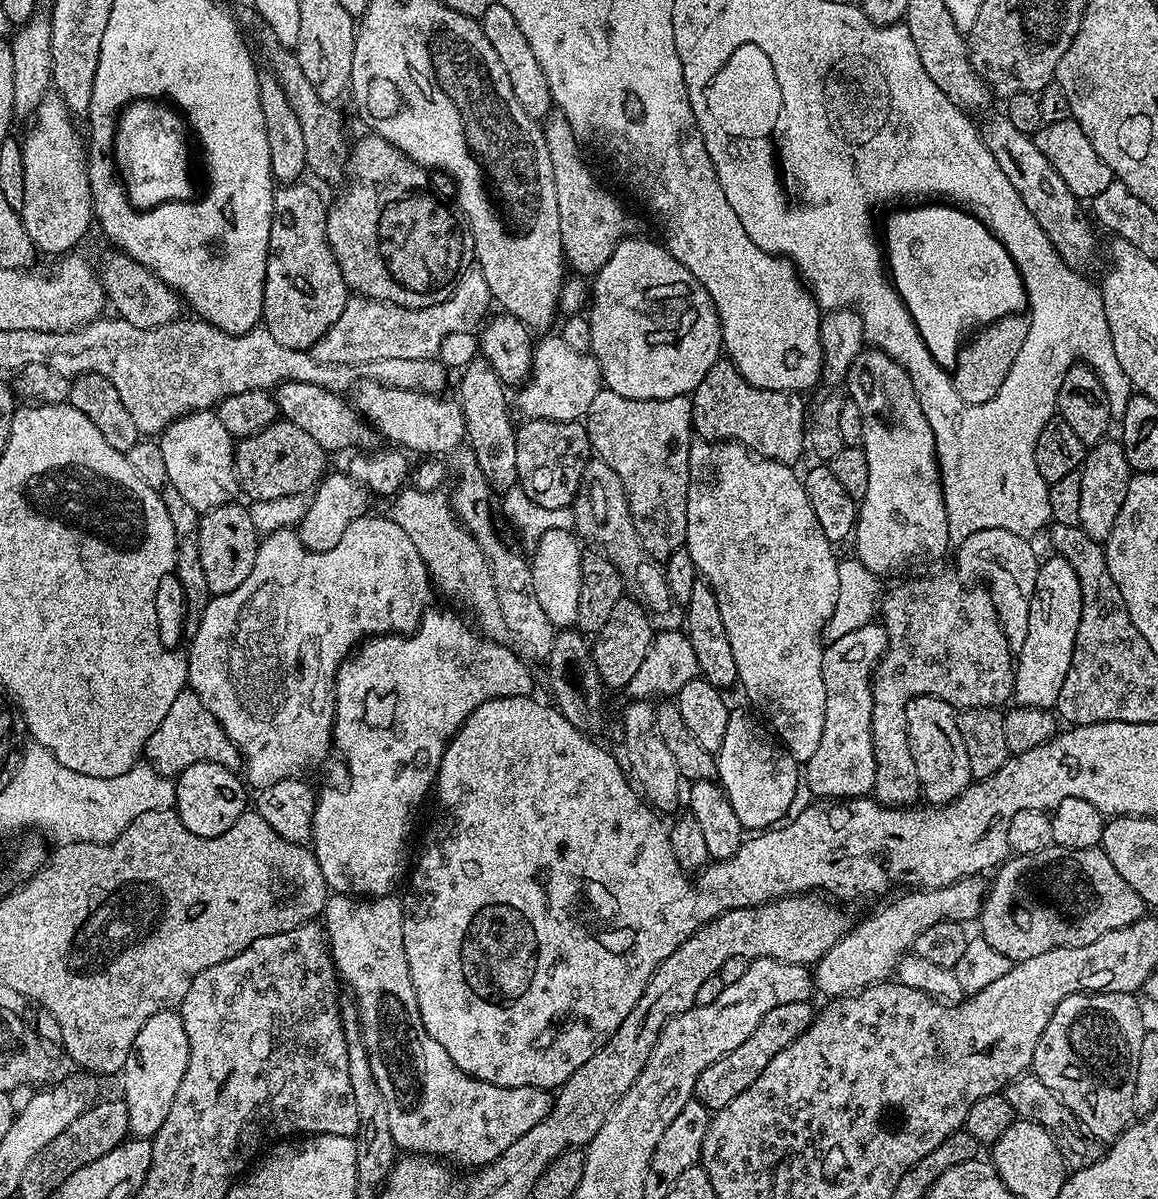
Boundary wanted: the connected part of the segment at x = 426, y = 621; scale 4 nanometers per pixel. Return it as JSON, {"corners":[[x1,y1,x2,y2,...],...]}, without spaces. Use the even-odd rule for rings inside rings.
{"corners":[[432,606,425,611,424,617,415,632,407,634,389,634,387,636,374,636,359,645,349,655,347,660,340,663,334,681,336,693,336,720,332,724,332,738,335,751,344,755,348,763,348,789,339,792,336,788,328,788,316,797,316,809,312,819,312,838,310,847,318,860,318,866,322,868,322,878,328,884,333,893,351,896,353,898,371,898,373,896,390,896,397,890,396,883,405,879,410,868,410,856,408,860,408,835,412,832,412,819,420,808,424,799,429,799,430,789,436,779,436,772,440,769,442,754,449,740,455,736,460,725,468,715,482,702,494,700,498,696,526,696,533,690,532,672,507,648,507,643,494,640,481,634,471,623,467,624,460,616,455,616,448,608,436,608]]}

